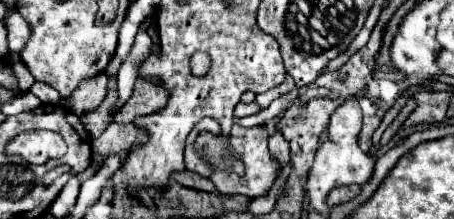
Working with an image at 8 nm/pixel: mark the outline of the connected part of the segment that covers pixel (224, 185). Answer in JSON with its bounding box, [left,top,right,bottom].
[185,118,281,200]

